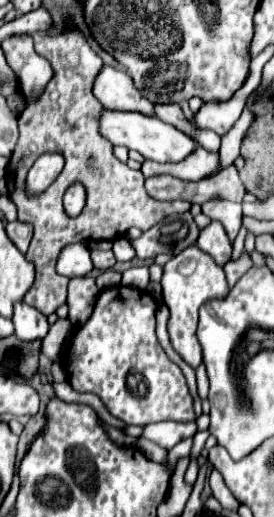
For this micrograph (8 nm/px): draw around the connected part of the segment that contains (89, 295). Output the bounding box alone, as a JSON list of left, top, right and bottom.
[66,277,98,328]

